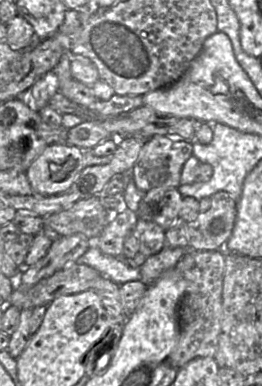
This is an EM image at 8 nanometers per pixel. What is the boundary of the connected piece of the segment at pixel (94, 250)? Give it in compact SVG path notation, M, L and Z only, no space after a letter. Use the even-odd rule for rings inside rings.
M96 244L90 245L76 263L94 268L103 277L109 278L118 285L141 280L140 268L129 266L120 257L102 253Z

